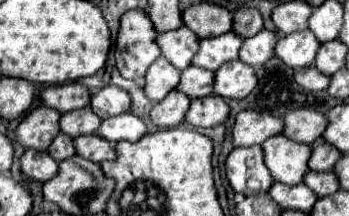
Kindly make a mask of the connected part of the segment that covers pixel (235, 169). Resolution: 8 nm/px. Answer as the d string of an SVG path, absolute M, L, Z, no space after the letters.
M261 145L235 147L225 159L225 175L233 191L243 195L265 193L273 185L273 177L263 163Z

